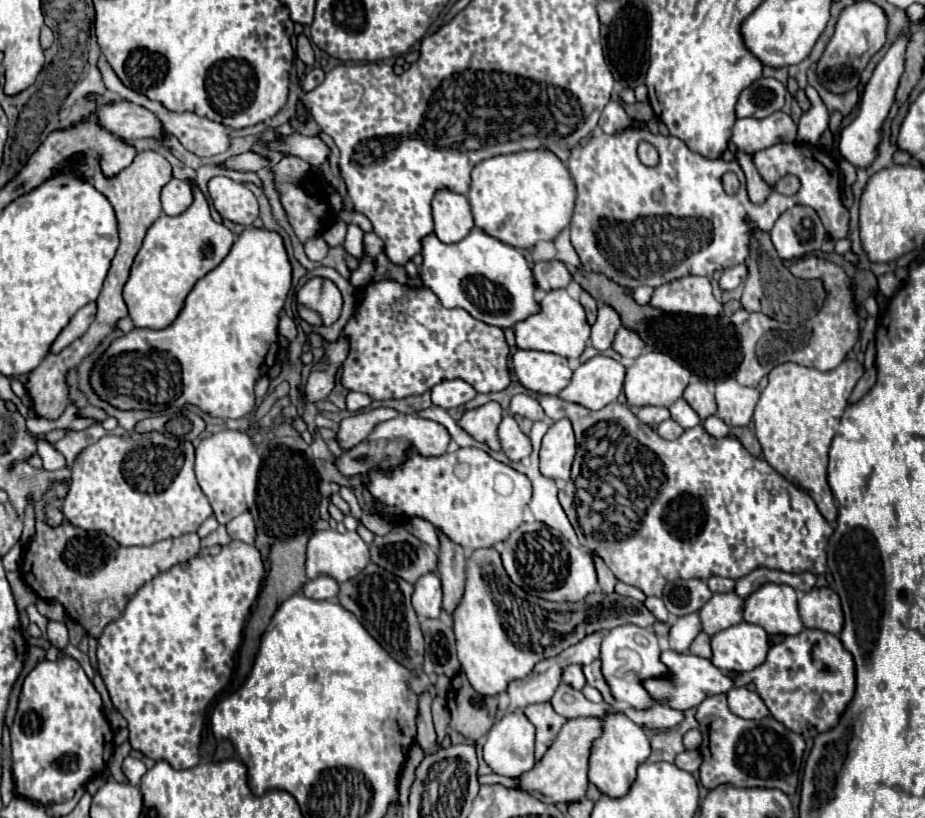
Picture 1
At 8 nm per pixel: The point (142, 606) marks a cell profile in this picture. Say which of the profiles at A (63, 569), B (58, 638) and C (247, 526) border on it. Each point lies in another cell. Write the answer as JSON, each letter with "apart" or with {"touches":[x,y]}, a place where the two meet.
{"A":{"touches":[144,584]},"B":"apart","C":{"touches":[243,541]}}

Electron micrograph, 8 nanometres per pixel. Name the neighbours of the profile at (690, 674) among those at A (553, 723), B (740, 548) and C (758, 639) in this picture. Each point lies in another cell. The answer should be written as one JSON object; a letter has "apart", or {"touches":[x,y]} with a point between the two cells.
{"A":"apart","B":"apart","C":{"touches":[718,668]}}

